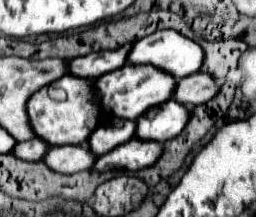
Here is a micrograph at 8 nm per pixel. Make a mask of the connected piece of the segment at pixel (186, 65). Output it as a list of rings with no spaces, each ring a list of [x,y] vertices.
[[[175,30],[153,32],[139,42],[133,42],[127,56],[131,64],[151,64],[165,70],[175,80],[181,80],[201,68],[203,50],[189,38],[183,38]]]

